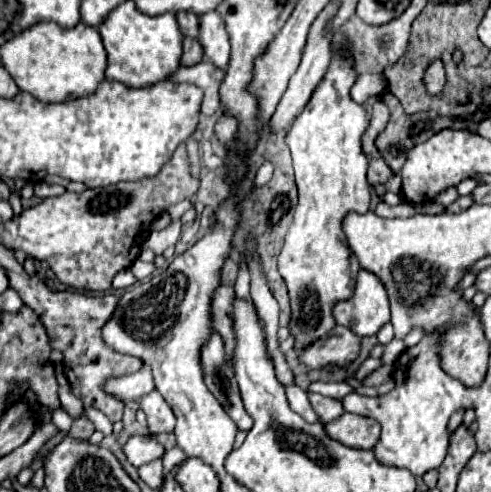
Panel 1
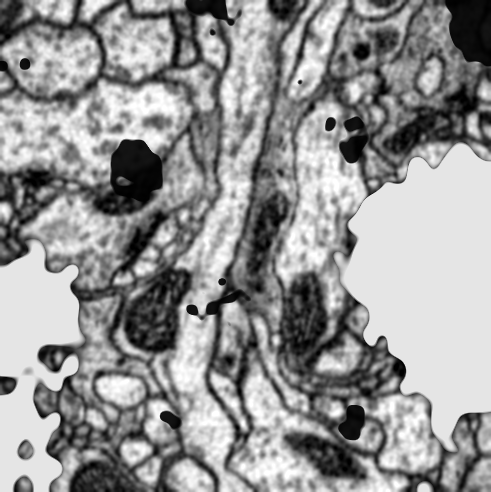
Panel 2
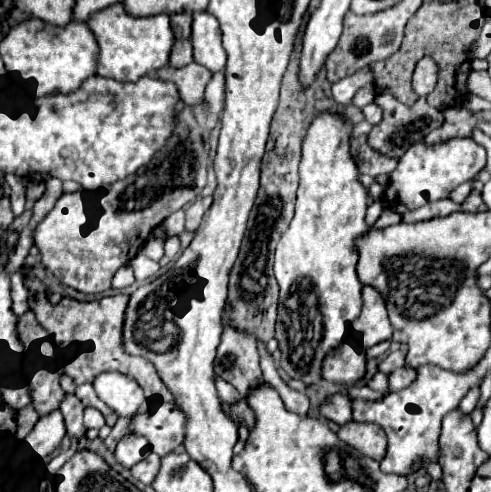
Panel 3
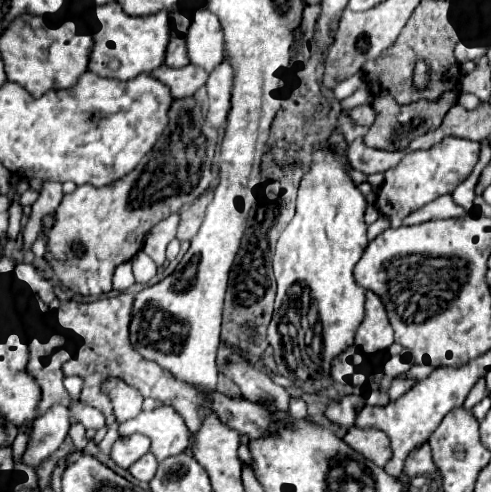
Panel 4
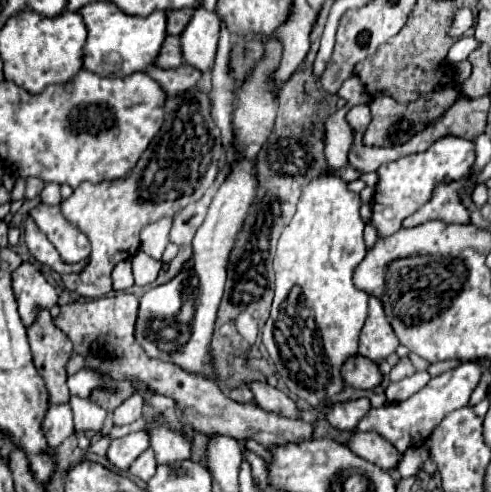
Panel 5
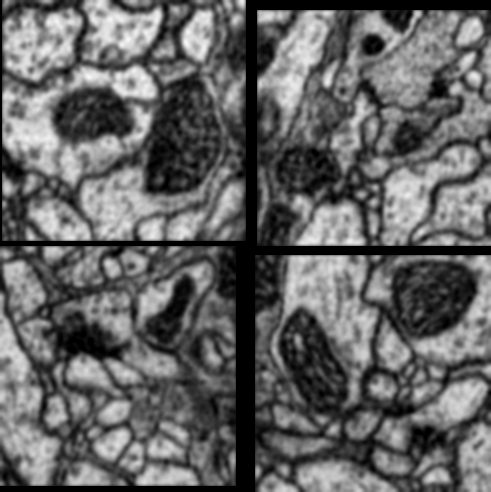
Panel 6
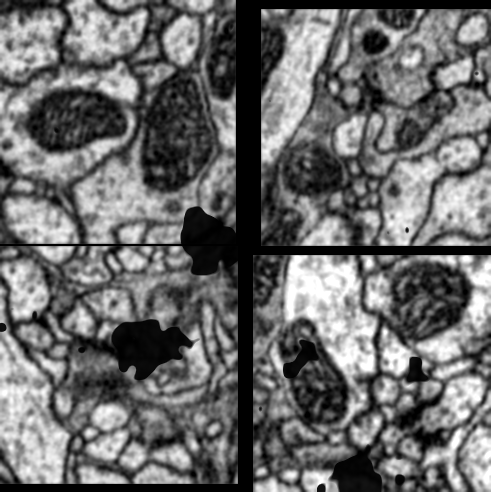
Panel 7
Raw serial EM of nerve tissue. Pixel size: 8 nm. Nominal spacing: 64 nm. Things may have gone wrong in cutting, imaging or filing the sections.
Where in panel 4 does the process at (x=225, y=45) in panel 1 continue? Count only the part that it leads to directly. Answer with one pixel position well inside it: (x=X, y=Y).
(x=205, y=40)

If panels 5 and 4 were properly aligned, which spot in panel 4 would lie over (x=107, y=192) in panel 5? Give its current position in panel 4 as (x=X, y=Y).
(x=107, y=192)

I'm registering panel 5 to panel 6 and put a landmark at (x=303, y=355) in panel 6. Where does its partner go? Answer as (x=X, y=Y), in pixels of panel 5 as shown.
(x=294, y=347)

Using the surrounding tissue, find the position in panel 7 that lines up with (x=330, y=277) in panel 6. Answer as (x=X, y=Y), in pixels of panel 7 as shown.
(x=328, y=278)

